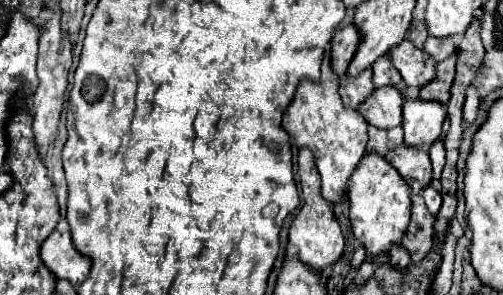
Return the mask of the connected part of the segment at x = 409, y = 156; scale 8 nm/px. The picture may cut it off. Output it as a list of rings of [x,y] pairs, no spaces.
[[[415,147],[395,149],[391,165],[397,167],[401,177],[411,185],[413,195],[421,195],[423,189],[431,183],[431,161],[427,151]]]

